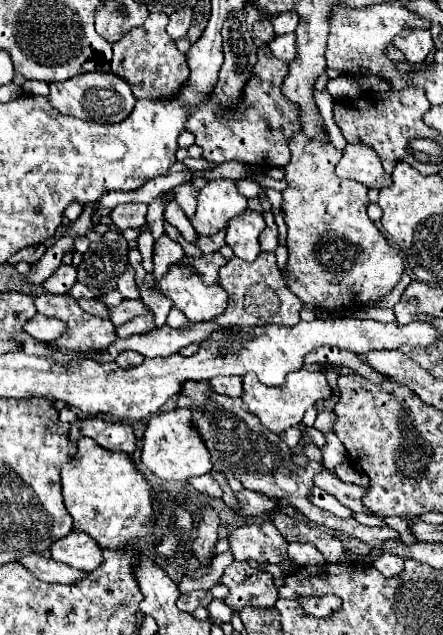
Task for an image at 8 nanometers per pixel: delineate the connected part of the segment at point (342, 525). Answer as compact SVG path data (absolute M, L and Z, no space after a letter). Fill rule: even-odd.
M188 382L182 386L182 390L178 394L178 406L192 408L194 424L200 430L200 434L212 454L212 462L214 464L218 462L218 464L230 468L234 472L234 476L242 482L244 488L258 490L258 492L266 494L268 498L272 498L276 504L286 502L286 504L294 506L300 514L304 514L310 522L344 532L370 546L378 546L380 542L384 542L388 538L398 538L398 532L394 532L388 526L370 528L370 526L358 524L354 518L340 518L332 512L326 512L326 510L320 510L318 506L314 506L308 500L308 494L314 488L312 478L316 472L320 472L320 464L310 462L308 468L296 468L296 464L292 464L292 450L282 442L282 438L278 434L266 430L260 424L260 420L252 412L248 412L248 408L244 408L242 398L230 398L230 396L216 394L208 386L208 382Z

